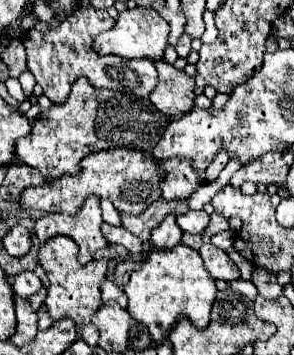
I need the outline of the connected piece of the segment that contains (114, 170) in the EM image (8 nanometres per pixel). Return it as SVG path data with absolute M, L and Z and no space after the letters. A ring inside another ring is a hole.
M108 149L98 151L82 159L82 169L76 177L60 177L50 183L42 183L36 187L26 187L20 197L22 209L38 209L42 213L68 213L76 215L82 203L90 197L104 197L114 203L118 213L122 215L138 215L150 203L160 199L160 187L152 185L152 181L160 181L160 171L156 167L156 159L148 153L132 151L132 149Z

